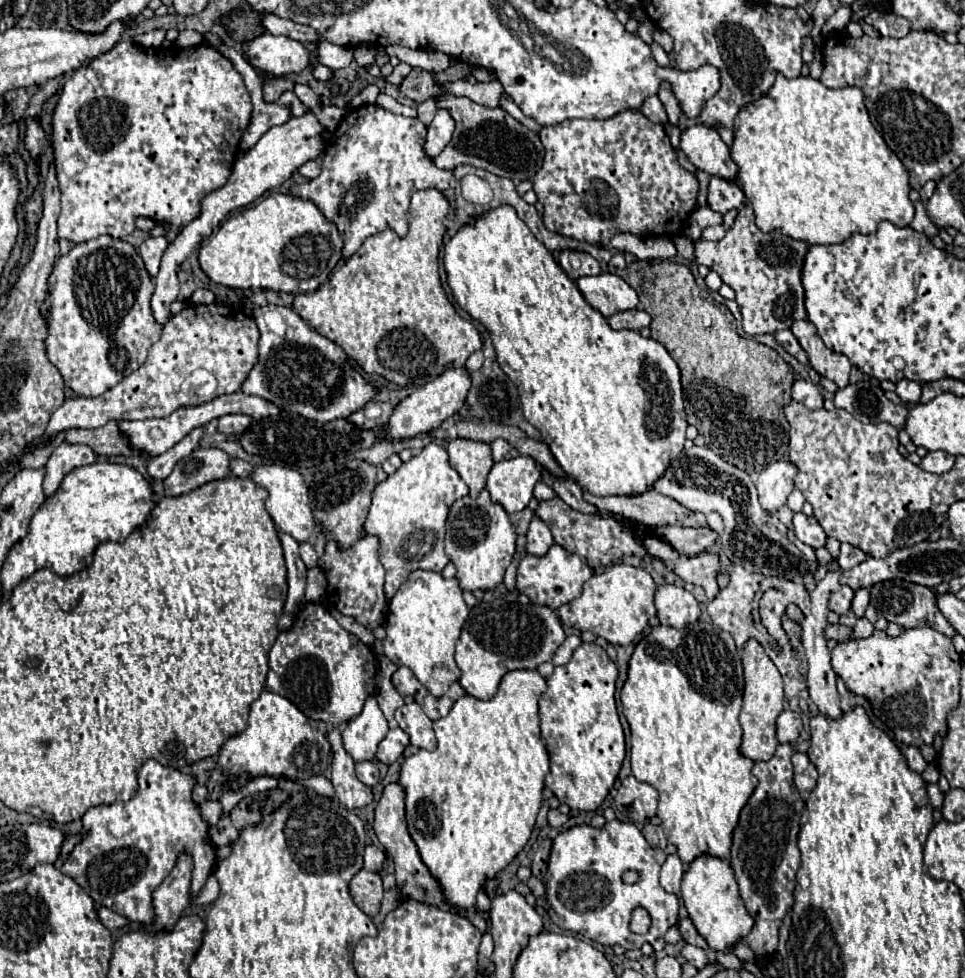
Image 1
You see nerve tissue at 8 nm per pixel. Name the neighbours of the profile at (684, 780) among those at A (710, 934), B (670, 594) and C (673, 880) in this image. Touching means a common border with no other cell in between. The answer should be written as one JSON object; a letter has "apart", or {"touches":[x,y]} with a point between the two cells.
{"A":{"touches":[710,854]},"B":{"touches":[679,628]},"C":{"touches":[681,858]}}

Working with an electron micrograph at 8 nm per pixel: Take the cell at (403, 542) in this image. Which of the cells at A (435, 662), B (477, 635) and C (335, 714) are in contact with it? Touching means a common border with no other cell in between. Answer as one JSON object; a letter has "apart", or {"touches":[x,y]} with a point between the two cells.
{"A":{"touches":[409,576]},"B":"apart","C":"apart"}

